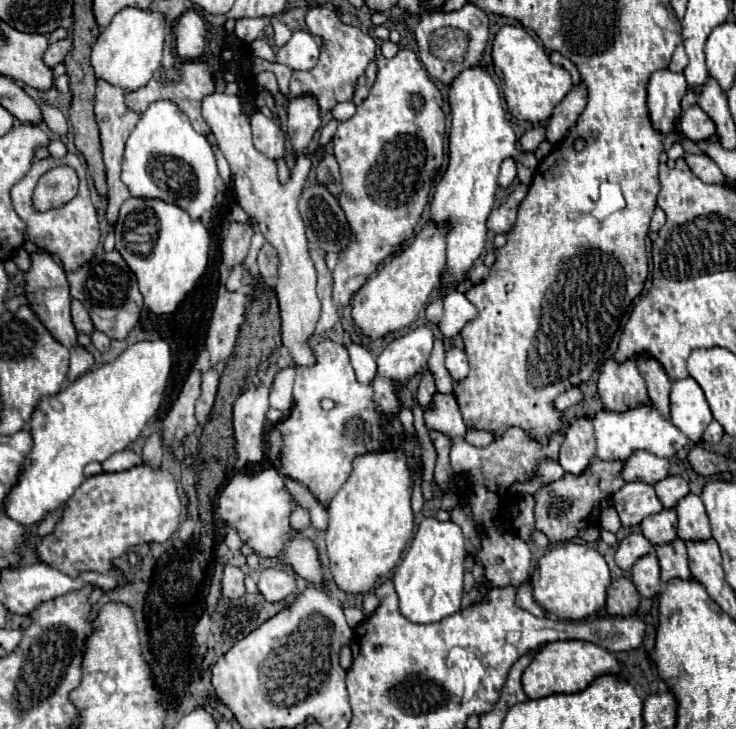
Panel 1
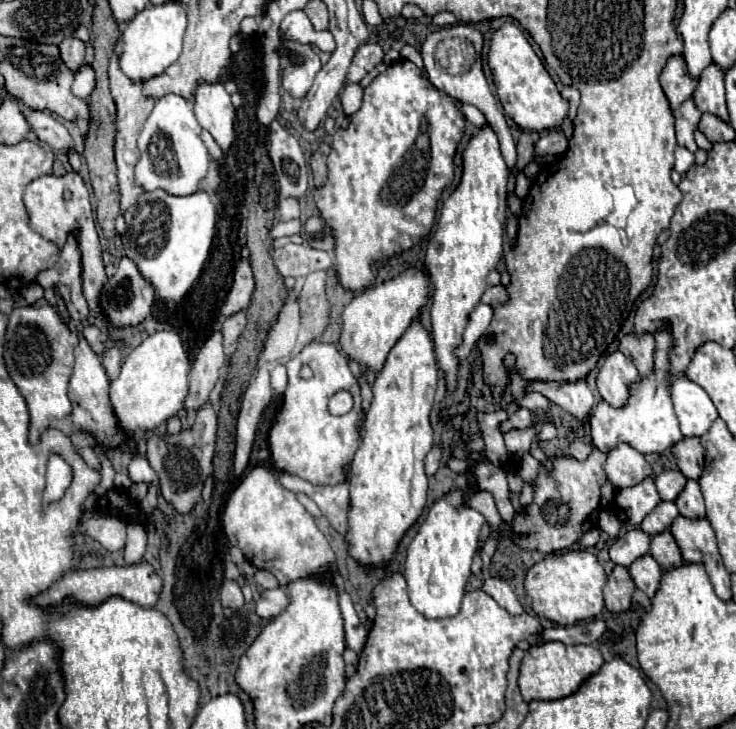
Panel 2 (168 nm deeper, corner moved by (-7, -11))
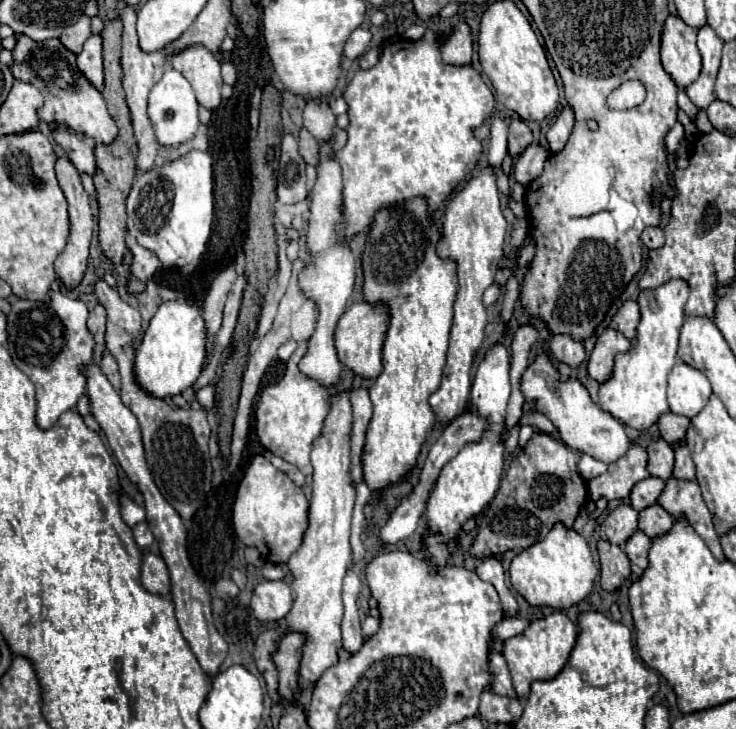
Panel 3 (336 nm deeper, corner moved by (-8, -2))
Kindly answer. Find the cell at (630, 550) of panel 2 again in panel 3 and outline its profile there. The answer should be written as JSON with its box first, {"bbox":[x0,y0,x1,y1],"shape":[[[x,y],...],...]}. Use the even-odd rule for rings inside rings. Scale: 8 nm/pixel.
{"bbox":[600,504,638,546],"shape":[[[620,504],[618,508],[614,508],[608,518],[602,522],[602,530],[600,536],[612,544],[624,546],[624,542],[632,536],[632,532],[638,530],[638,512],[628,506],[628,504]]]}

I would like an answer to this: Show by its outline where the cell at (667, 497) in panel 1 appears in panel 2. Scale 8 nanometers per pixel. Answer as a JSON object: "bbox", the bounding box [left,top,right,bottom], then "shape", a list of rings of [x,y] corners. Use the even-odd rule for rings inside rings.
{"bbox":[655,471,687,501],"shape":[[[665,471],[655,477],[655,485],[663,501],[675,501],[679,493],[685,489],[685,483],[687,479],[679,471]]]}

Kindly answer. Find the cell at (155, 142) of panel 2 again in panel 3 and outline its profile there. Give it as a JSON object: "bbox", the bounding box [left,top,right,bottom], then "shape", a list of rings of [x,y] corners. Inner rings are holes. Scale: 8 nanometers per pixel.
{"bbox":[148,66,200,146],"shape":[[[170,66],[164,70],[162,78],[150,90],[148,114],[156,126],[158,144],[162,144],[162,146],[178,146],[180,142],[190,140],[196,134],[198,124],[200,124],[198,122],[198,102],[196,102],[190,82]]]}

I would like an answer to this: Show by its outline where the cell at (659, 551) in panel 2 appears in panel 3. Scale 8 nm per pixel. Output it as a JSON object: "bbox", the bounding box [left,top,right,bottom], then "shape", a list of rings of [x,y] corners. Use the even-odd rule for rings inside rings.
{"bbox":[638,504,674,538],"shape":[[[652,504],[638,512],[638,522],[640,522],[640,530],[650,538],[654,538],[656,534],[668,532],[674,524],[674,518],[660,504]]]}

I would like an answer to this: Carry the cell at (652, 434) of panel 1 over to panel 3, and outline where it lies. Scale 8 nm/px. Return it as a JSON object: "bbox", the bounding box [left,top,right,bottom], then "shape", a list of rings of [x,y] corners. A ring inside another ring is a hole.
{"bbox":[598,278,688,430],"shape":[[[680,278],[668,280],[658,288],[638,292],[640,324],[636,328],[636,338],[630,342],[630,348],[626,352],[616,354],[612,378],[600,384],[598,404],[614,418],[636,430],[650,428],[656,424],[656,418],[660,414],[666,414],[670,410],[666,402],[666,378],[668,370],[672,370],[672,366],[678,362],[678,332],[684,322],[684,306],[688,294],[688,282]]]}

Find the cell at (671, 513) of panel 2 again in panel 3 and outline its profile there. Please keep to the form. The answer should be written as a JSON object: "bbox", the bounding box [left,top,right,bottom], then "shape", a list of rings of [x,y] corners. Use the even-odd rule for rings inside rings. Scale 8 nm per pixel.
{"bbox":[628,476,664,510],"shape":[[[654,476],[636,482],[630,490],[630,496],[628,496],[632,508],[642,510],[644,506],[650,506],[652,502],[658,502],[658,496],[662,494],[662,488],[664,488],[664,480],[654,478]]]}

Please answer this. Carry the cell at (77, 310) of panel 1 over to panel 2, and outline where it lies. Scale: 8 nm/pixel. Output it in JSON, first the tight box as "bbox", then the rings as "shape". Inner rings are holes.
{"bbox":[35,235,91,327],"shape":[[[69,235],[57,263],[51,269],[41,271],[35,283],[39,283],[43,289],[57,287],[65,299],[73,323],[77,323],[79,327],[87,325],[91,311],[81,291],[81,255],[75,247],[75,235]]]}

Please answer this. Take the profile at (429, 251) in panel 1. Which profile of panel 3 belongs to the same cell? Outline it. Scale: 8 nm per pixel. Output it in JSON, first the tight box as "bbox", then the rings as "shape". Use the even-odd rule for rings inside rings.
{"bbox":[334,302,388,380],"shape":[[[368,302],[352,304],[334,330],[334,344],[338,352],[338,360],[354,374],[364,380],[374,380],[382,372],[382,344],[388,326],[388,312],[384,306],[370,306]]]}

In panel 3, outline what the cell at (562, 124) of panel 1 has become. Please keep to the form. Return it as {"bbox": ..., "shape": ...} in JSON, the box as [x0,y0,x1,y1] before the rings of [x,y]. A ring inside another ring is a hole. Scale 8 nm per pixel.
{"bbox":[512,144,550,186],"shape":[[[530,144],[514,162],[514,168],[512,168],[514,180],[520,182],[522,186],[528,186],[532,180],[536,180],[542,174],[542,168],[548,156],[550,152],[546,148]]]}

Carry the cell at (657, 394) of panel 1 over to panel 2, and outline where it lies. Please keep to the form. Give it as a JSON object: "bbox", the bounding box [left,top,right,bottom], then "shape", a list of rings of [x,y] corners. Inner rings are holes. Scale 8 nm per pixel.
{"bbox":[619,335,655,377],"shape":[[[625,335],[619,343],[619,351],[623,351],[623,355],[633,361],[641,377],[649,377],[655,371],[653,335]]]}

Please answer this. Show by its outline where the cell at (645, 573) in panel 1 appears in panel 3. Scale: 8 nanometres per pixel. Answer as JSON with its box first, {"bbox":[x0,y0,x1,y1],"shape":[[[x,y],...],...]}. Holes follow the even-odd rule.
{"bbox":[624,530,652,570],"shape":[[[636,530],[624,544],[624,552],[630,558],[632,564],[636,564],[640,570],[644,570],[648,566],[648,546],[652,544],[652,540],[642,532]]]}

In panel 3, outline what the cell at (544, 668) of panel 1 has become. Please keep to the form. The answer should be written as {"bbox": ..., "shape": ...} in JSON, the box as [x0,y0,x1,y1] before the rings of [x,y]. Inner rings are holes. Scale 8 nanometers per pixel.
{"bbox":[502,612,578,702],"shape":[[[552,612],[550,616],[532,620],[522,634],[504,640],[502,656],[508,664],[514,690],[522,702],[528,698],[530,684],[534,680],[550,680],[564,668],[564,662],[568,660],[568,654],[576,644],[576,636],[578,636],[578,626],[570,622],[562,612]]]}

